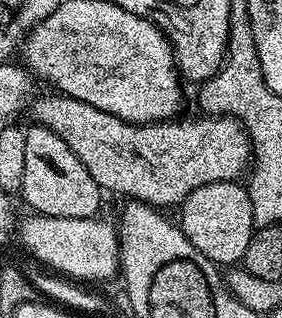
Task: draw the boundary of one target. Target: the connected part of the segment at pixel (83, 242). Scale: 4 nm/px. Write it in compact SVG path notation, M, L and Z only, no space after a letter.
M28 213L20 223L20 243L33 255L37 264L43 264L49 272L57 271L60 275L69 275L72 279L102 279L108 281L118 267L115 265L116 244L120 237L115 226L103 223L100 217L79 219L78 217L50 217Z

